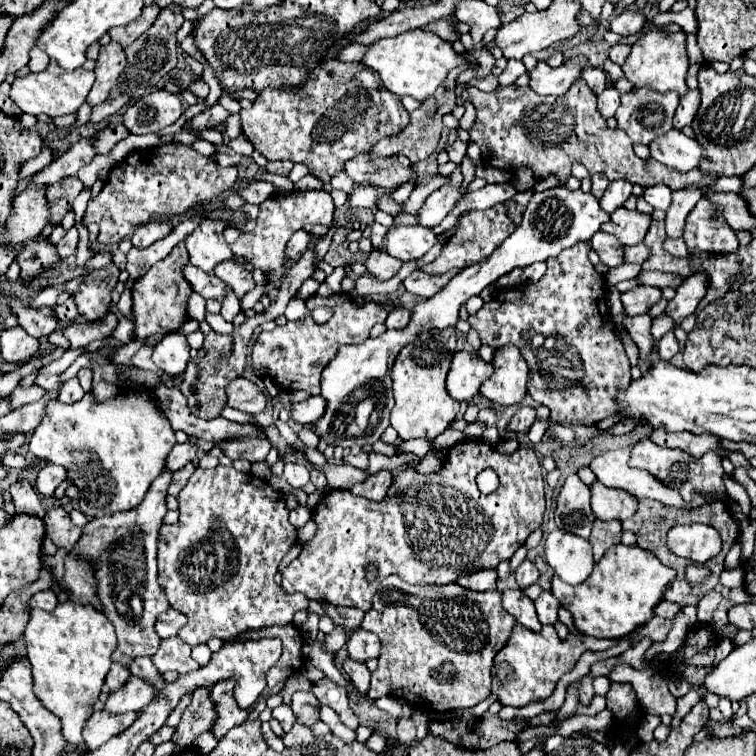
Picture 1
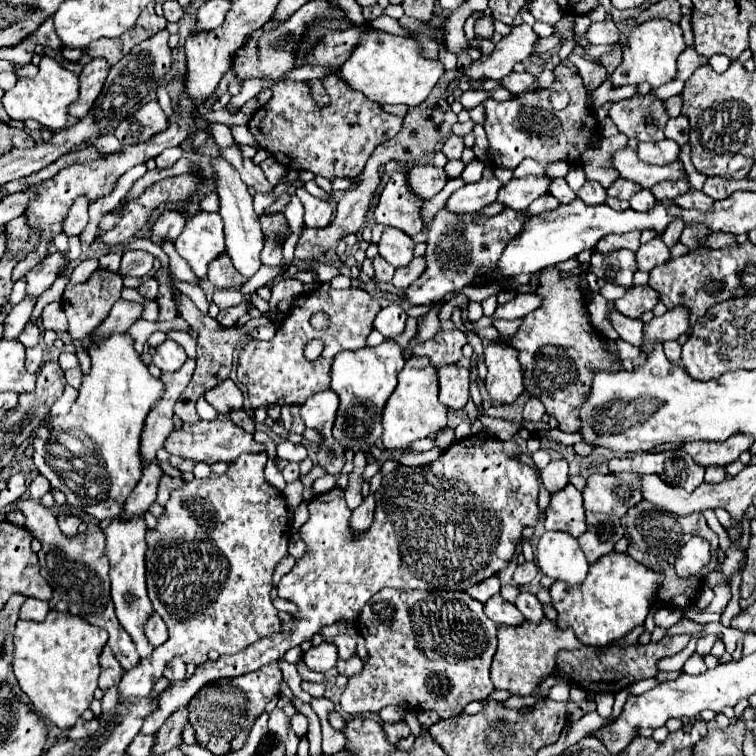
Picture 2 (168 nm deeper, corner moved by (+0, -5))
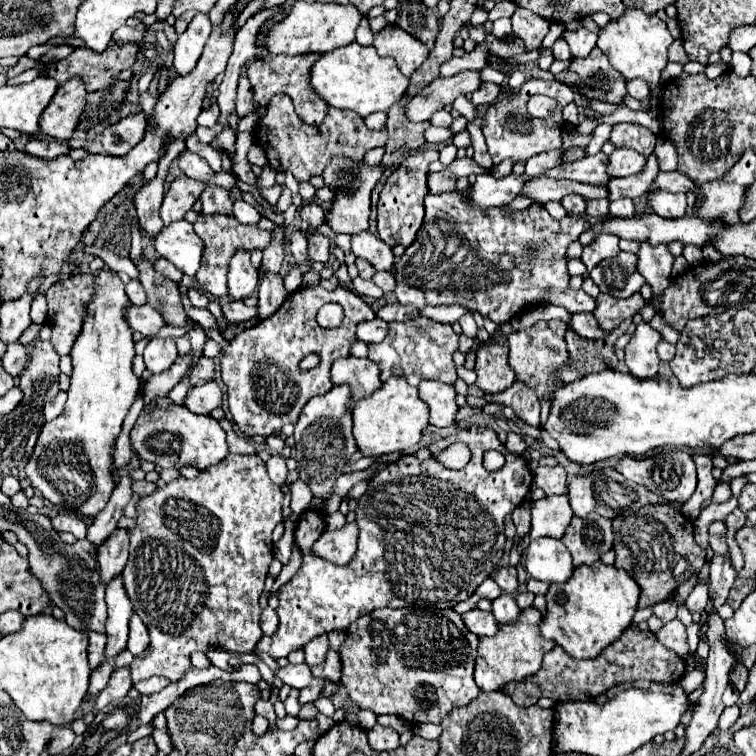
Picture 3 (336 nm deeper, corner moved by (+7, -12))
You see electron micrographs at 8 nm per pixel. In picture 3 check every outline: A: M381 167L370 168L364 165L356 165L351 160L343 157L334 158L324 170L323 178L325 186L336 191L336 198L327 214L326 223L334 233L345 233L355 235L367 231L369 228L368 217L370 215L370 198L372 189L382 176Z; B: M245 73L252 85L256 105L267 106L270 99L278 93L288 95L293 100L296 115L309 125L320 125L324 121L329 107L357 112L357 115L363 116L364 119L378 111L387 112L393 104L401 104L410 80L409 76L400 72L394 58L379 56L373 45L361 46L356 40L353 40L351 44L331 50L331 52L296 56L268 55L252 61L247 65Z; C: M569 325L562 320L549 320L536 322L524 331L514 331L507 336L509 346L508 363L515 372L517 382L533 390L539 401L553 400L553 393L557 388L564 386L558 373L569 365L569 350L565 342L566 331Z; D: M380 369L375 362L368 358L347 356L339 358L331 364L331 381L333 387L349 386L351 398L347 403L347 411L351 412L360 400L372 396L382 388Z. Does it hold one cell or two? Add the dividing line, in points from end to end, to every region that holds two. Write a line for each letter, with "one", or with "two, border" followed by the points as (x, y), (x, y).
A: one
B: two, border (321, 53), (312, 65), (309, 83), (329, 106)
C: one
D: one

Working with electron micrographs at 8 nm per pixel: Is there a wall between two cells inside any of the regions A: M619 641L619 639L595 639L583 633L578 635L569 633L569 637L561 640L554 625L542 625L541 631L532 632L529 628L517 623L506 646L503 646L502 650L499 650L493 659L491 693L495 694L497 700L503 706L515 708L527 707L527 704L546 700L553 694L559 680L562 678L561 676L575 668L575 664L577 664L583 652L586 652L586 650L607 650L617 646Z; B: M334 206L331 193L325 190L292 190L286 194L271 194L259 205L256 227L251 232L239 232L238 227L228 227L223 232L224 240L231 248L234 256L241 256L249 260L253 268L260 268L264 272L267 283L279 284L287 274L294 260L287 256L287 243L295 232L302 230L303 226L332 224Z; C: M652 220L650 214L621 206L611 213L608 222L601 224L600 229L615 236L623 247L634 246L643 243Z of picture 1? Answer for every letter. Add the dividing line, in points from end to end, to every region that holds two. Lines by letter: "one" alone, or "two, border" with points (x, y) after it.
A: one
B: one
C: one

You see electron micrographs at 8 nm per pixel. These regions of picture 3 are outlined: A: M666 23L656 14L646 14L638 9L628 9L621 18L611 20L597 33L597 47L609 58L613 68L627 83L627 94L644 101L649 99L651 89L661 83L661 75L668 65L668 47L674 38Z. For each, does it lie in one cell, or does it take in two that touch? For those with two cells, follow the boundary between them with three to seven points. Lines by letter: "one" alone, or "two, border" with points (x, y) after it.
A: two, border (626, 82), (638, 77), (650, 89)

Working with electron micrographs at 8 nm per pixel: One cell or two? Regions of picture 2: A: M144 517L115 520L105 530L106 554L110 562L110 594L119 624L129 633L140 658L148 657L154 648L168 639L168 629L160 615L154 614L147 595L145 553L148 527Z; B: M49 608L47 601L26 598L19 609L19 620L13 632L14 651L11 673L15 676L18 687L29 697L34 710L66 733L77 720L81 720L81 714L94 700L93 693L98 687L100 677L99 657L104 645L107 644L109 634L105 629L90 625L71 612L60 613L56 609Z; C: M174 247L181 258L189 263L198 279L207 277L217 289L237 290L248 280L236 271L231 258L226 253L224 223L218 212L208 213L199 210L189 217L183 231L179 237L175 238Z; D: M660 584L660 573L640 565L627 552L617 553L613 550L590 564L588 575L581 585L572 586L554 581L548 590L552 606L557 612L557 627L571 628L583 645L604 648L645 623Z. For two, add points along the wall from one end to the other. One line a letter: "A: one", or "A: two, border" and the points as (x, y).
A: two, border (153, 614), (144, 623), (143, 636), (154, 647)
B: two, border (50, 610), (40, 621), (19, 620)
C: two, border (225, 252), (221, 252), (209, 263), (206, 272), (207, 276)
D: one

